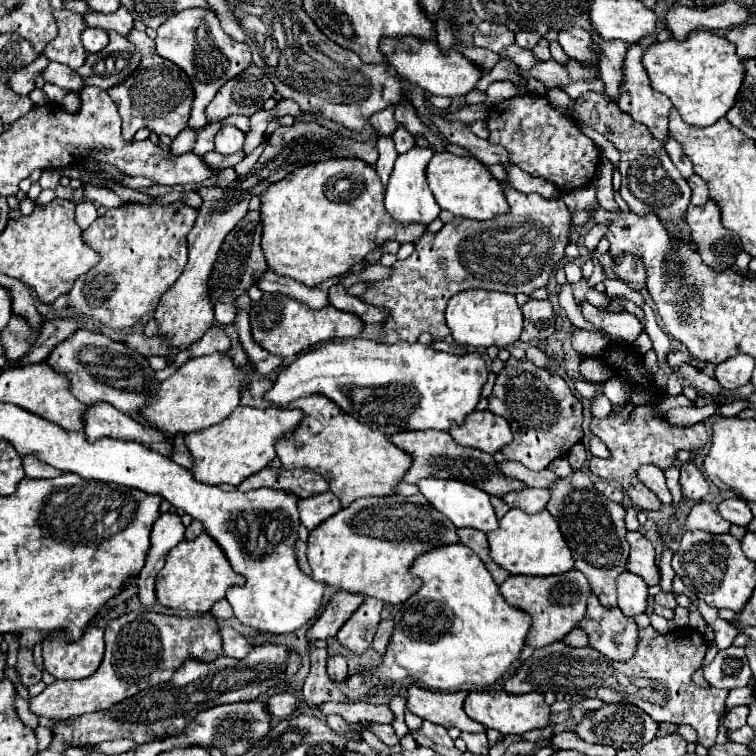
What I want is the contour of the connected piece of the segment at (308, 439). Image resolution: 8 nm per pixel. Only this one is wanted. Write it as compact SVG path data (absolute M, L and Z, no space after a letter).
M309 395L285 405L285 409L301 409L303 419L299 427L283 435L277 443L277 457L285 469L307 467L329 481L329 489L339 497L341 505L347 507L359 497L391 495L395 485L407 473L411 457L397 449L389 437L371 431L367 425L343 413L333 401L323 395Z

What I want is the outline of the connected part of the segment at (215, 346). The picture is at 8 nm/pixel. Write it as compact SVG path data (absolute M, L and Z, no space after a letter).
M213 327L213 329L209 329L197 343L193 343L193 345L189 347L189 357L211 355L211 353L215 353L215 351L221 353L221 351L229 349L229 345L231 345L229 337L227 337L221 329Z

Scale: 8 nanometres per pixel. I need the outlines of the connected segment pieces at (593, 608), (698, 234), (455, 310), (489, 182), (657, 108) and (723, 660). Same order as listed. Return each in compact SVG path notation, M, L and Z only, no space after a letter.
M591 593L581 629L589 637L589 647L613 661L627 661L637 649L637 623L625 617L617 607L605 607Z
M707 201L701 207L689 205L685 211L685 223L705 265L709 265L715 273L735 265L735 257L741 251L741 241L733 231L721 225L715 201Z
M467 289L455 293L447 303L445 319L455 343L469 347L511 347L523 329L523 313L515 301L515 295L485 289Z
M435 153L425 169L429 189L437 205L455 217L485 221L507 213L507 201L501 193L501 183L475 157L455 157L453 153Z
M631 45L631 47L629 47L629 53L627 53L627 57L625 57L625 85L621 87L621 101L619 101L617 105L619 105L619 109L621 109L623 113L627 113L633 121L643 123L643 125L651 131L651 135L653 135L657 141L661 141L661 145L665 145L665 141L667 141L667 137L669 137L669 131L667 131L667 121L669 121L669 119L667 119L667 113L669 113L669 109L671 109L673 105L671 105L669 97L657 93L657 91L651 87L649 77L647 77L647 71L645 71L645 67L643 67L643 63L641 63L641 57L643 57L643 49L641 49L639 45Z
M731 645L729 649L717 651L715 659L703 667L703 677L711 687L729 691L749 685L751 667L747 663L745 649Z

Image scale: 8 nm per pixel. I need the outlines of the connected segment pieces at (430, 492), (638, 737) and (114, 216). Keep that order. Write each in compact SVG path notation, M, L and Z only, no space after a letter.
M425 479L417 483L419 491L423 493L423 497L437 509L441 511L455 527L473 527L479 529L483 533L489 533L493 529L497 529L497 517L493 511L493 505L489 501L489 495L469 483L457 481L457 479Z
M603 703L603 707L595 709L593 715L583 715L581 723L575 727L579 739L595 745L611 745L615 749L641 749L645 743L655 739L657 723L637 705L629 703Z
M181 201L171 205L127 203L97 217L83 231L83 241L101 255L101 261L75 281L69 291L69 309L81 319L97 319L109 329L133 327L143 315L155 311L161 295L183 273L187 233L193 229L195 219L197 211Z

